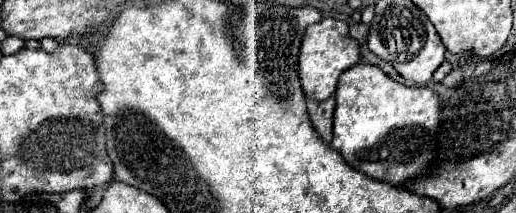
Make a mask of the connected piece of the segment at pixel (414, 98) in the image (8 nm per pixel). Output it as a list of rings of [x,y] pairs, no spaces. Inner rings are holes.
[[[359,62],[341,74],[339,86],[335,90],[335,120],[331,148],[335,148],[355,170],[361,170],[375,180],[383,180],[393,186],[403,186],[415,176],[425,174],[425,164],[429,166],[435,156],[439,112],[441,100],[429,86],[399,84],[389,78],[381,68]]]

